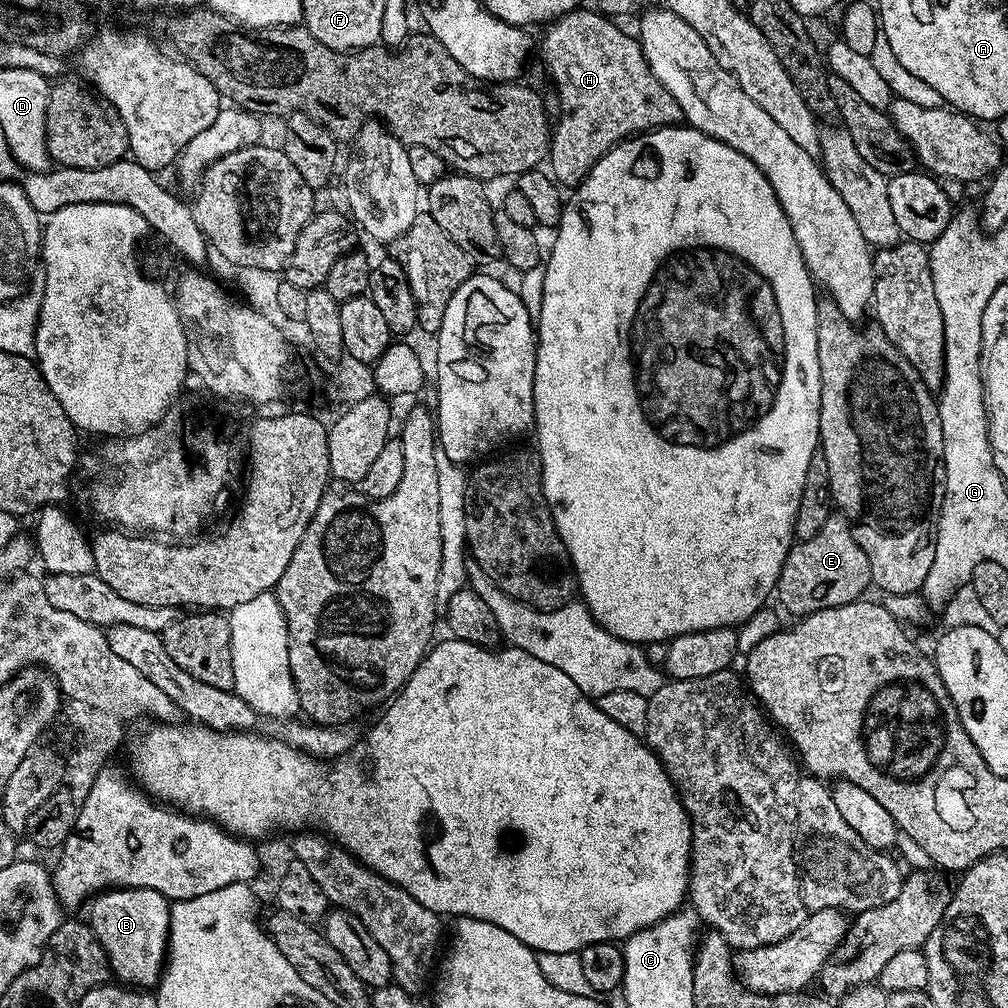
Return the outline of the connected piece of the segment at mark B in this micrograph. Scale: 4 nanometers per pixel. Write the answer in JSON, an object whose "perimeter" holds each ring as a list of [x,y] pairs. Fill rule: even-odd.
{"perimeter":[[[147,886],[109,888],[101,891],[91,904],[90,923],[100,945],[106,950],[111,975],[125,986],[139,986],[144,990],[159,984],[168,959],[170,926],[170,901],[163,892],[150,890]]]}

